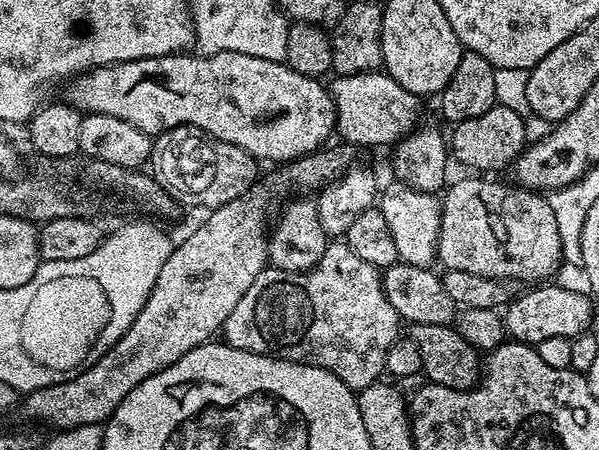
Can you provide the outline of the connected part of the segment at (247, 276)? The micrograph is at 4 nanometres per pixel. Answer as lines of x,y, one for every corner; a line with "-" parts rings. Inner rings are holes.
351,144
339,145
333,150
321,148
312,151
311,154
303,154
301,158
293,158
291,162
273,169
276,171
265,180
264,186
253,185
252,189
240,198
230,200
230,204
222,204
218,209
211,211
207,215
208,219
181,246
179,243
166,260
166,264
162,264
162,272
158,272
154,288
141,312
135,317
134,324
110,349
99,355
100,359
97,357
91,365
81,369
75,376
60,380
64,382
56,382
53,386
37,385
27,395
29,398
25,402
23,399
22,410
24,406
25,416
37,418
40,422
49,422
50,425
56,426
52,428
57,431
73,430
79,426
100,426
108,421
109,416
118,408
118,404
122,404
122,400
126,400
126,396
142,380
167,367
177,365
183,361
186,352
209,341
215,335
213,333
215,331
217,333
223,327
226,317
230,316
235,305
246,294
246,289
250,288
259,274
266,269
268,262
266,231
270,226
268,205
275,198
287,199
289,196
308,196
313,192
319,192
340,177
349,166
353,165
355,158
352,157
358,154
358,150

